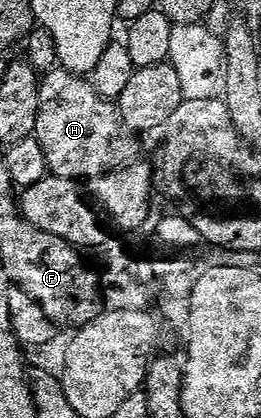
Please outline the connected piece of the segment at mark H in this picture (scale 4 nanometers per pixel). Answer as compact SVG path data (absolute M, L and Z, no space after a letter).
M64 67L53 68L38 81L38 109L36 110L35 138L44 150L44 162L49 175L63 176L69 180L85 180L88 176L103 176L113 168L131 163L138 152L138 144L133 135L124 127L114 100L105 100L90 85L85 75L70 72Z

